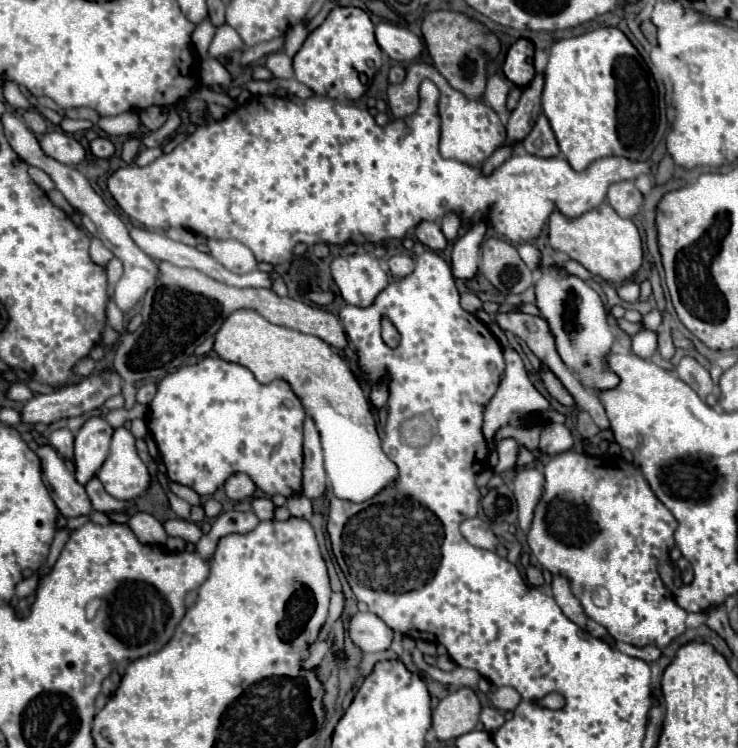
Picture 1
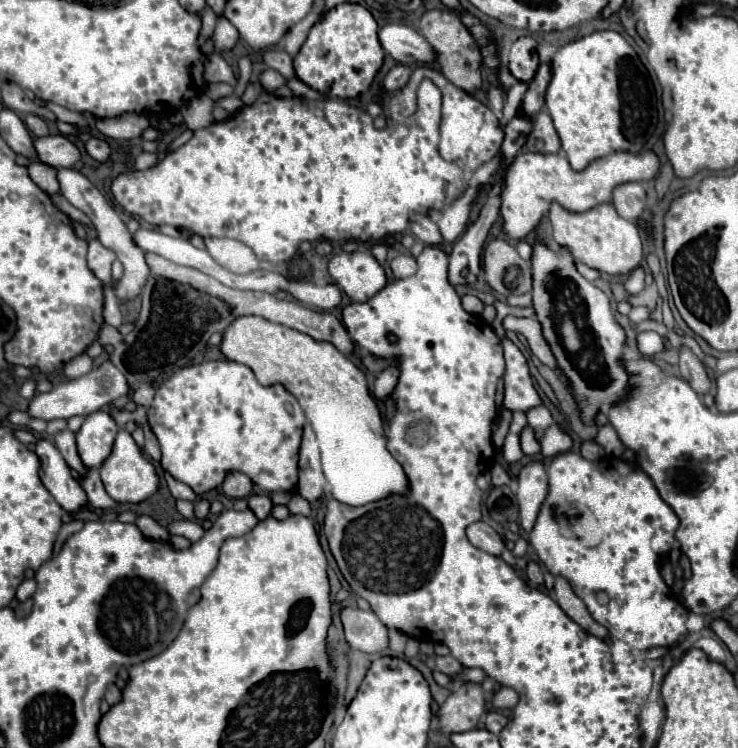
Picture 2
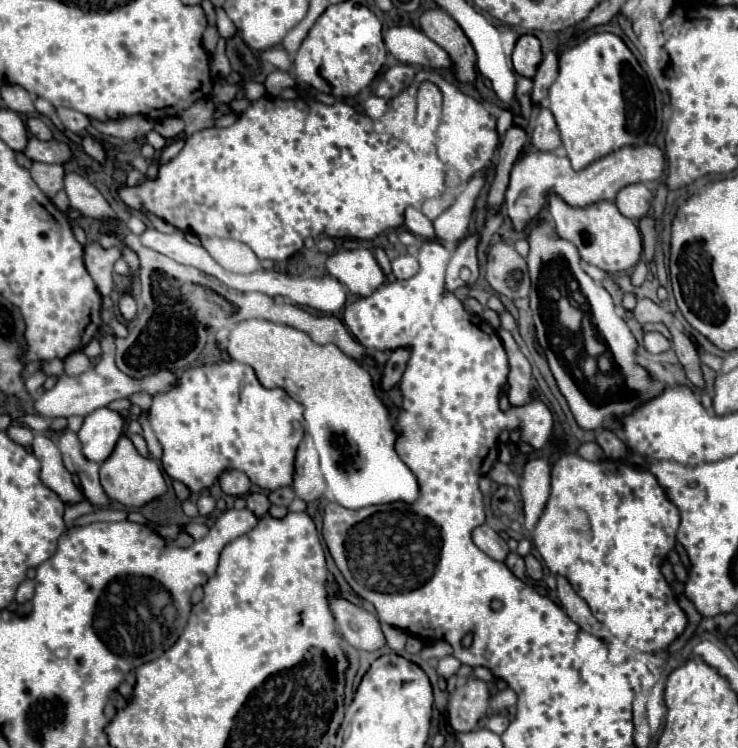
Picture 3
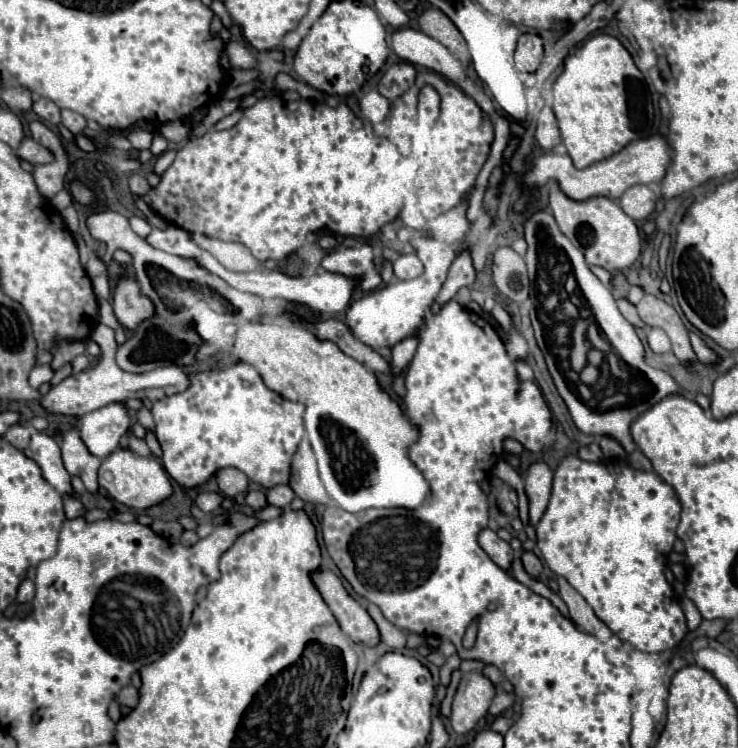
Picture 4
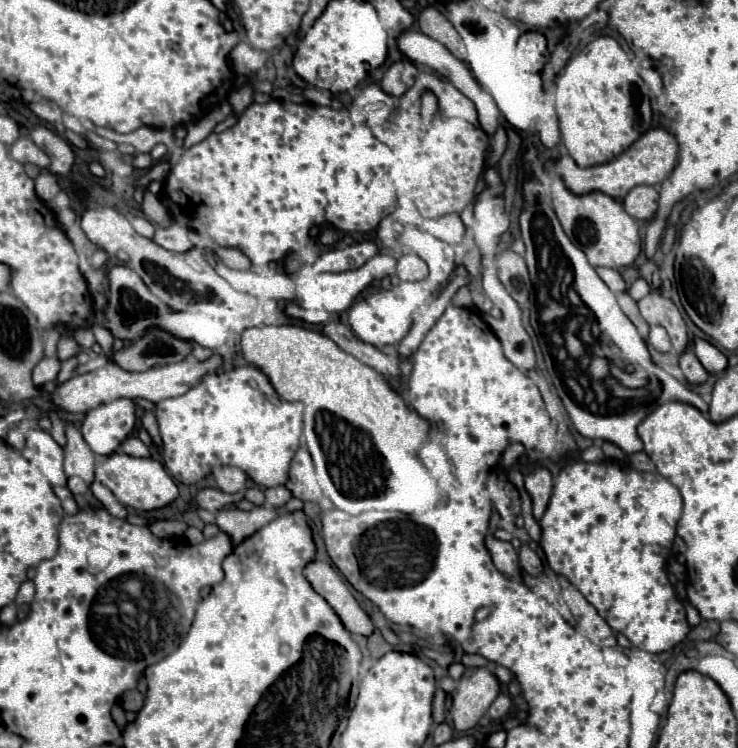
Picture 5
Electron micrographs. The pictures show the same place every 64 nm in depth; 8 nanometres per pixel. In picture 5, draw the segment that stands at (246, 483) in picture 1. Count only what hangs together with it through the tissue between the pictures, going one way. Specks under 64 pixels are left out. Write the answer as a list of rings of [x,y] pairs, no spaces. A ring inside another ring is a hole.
[[[232,466],[214,468],[212,476],[214,476],[218,488],[222,492],[228,492],[228,494],[242,492],[246,488],[246,482],[248,482],[248,476],[240,468],[232,468]]]

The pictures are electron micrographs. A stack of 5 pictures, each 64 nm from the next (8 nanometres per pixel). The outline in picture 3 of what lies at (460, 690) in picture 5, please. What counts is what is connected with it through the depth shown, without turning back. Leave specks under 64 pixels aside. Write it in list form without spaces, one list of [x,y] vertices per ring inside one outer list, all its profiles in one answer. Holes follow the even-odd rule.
[[[468,678],[464,686],[458,686],[446,704],[448,724],[454,732],[470,732],[488,708],[488,686],[482,680]]]

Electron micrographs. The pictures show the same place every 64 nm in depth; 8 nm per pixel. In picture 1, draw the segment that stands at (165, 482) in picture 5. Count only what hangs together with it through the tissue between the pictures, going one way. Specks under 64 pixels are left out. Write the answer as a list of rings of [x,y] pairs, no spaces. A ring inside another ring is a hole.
[[[124,426],[114,430],[110,454],[98,474],[106,492],[118,500],[134,500],[148,488],[148,468],[138,458],[134,436]]]

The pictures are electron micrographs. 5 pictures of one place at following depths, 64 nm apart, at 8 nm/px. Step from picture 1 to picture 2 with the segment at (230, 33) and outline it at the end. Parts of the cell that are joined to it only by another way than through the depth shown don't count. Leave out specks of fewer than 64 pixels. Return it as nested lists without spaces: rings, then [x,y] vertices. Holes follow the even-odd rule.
[[[220,16],[218,24],[216,24],[216,30],[214,30],[214,36],[212,36],[212,42],[214,42],[214,52],[216,54],[232,50],[238,42],[238,30],[224,16]]]

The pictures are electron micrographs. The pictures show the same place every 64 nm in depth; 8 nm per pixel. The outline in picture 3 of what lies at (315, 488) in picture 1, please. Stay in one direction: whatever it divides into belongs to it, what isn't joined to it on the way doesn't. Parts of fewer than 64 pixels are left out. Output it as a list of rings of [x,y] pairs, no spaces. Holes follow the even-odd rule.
[[[306,434],[298,446],[292,488],[294,488],[296,496],[302,498],[304,502],[318,500],[326,490],[326,482],[324,482],[322,472],[320,472],[318,452],[314,448],[314,440],[310,434]]]

